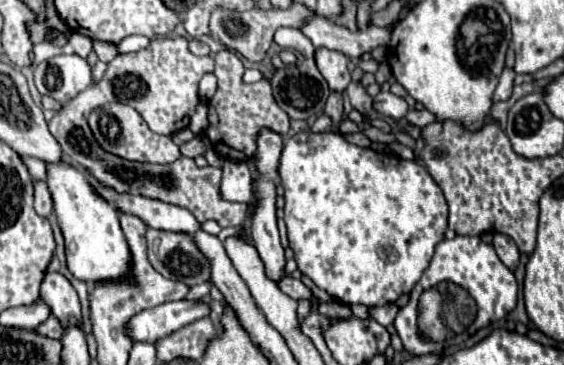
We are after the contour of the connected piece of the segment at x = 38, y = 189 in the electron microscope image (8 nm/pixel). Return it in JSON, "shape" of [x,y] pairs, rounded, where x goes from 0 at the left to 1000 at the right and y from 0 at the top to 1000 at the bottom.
{"shape":[[[59,496],[59,518],[62,518],[62,578],[73,595],[83,595],[94,584],[94,551],[90,551],[90,529],[83,518],[80,496]]]}

